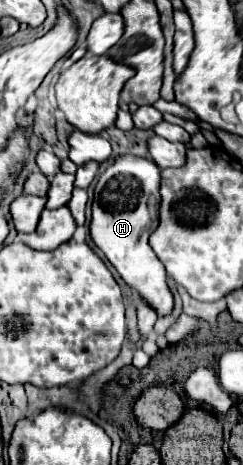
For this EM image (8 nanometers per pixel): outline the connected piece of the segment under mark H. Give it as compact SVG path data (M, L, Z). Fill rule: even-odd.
M122 155L116 157L114 165L110 165L98 179L96 191L94 191L94 203L92 203L92 221L90 221L90 235L96 243L96 247L106 255L106 259L114 265L114 269L120 273L120 277L134 287L148 305L156 309L158 315L168 315L172 311L174 299L166 285L166 269L152 251L148 237L158 225L158 207L160 207L160 167L146 157L136 155Z

